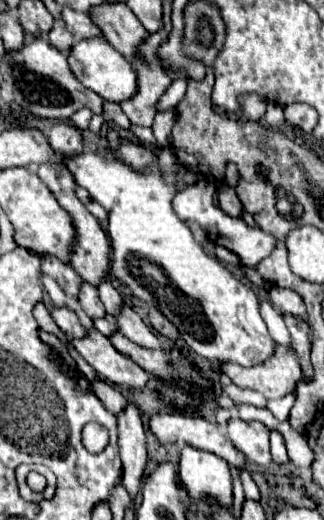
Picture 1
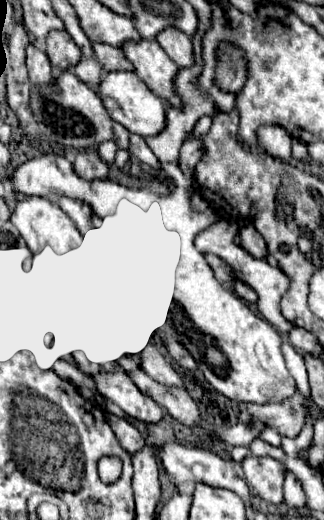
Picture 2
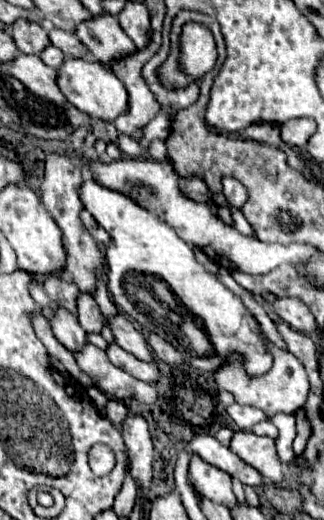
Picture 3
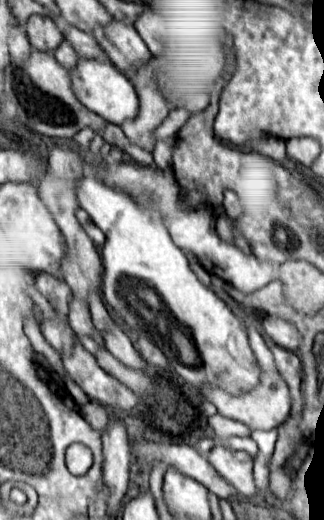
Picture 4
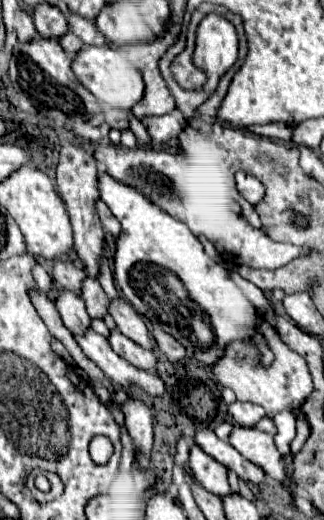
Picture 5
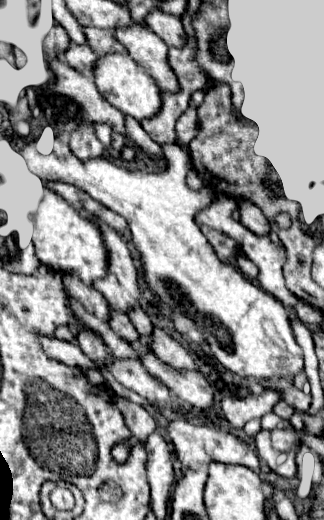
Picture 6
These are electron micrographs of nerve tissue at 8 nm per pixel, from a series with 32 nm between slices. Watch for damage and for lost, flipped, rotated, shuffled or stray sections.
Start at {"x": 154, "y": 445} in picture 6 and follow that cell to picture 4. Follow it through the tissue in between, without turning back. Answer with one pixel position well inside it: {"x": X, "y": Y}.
{"x": 116, "y": 452}

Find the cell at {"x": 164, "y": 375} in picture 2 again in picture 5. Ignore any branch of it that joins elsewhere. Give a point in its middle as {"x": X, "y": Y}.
{"x": 128, "y": 321}

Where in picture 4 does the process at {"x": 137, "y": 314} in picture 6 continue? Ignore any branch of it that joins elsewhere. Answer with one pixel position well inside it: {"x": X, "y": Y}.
{"x": 100, "y": 314}

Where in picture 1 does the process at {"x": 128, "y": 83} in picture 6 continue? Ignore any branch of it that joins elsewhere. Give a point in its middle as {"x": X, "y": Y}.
{"x": 101, "y": 68}

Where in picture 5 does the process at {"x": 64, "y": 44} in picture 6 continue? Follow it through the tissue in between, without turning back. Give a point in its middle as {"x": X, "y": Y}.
{"x": 51, "y": 24}

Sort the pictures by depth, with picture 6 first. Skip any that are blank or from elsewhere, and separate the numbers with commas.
6, 2, 1, 4, 3, 5

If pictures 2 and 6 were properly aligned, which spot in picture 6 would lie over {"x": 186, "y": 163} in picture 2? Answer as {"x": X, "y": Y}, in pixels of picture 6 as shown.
{"x": 181, "y": 141}

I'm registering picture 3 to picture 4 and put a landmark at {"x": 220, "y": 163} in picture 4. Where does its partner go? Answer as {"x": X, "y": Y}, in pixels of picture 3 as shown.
{"x": 217, "y": 152}

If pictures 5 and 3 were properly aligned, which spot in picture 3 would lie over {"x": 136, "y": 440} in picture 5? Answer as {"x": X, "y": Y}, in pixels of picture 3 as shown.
{"x": 136, "y": 448}

